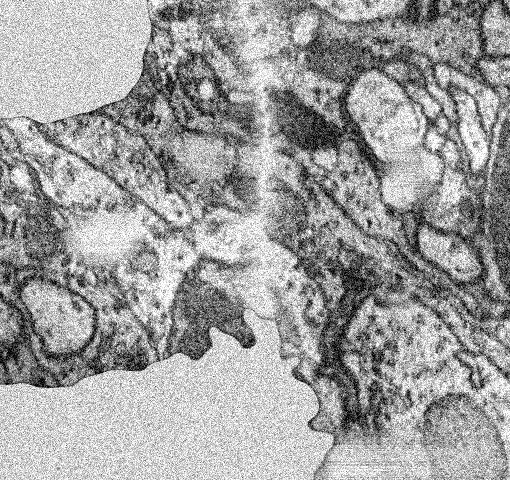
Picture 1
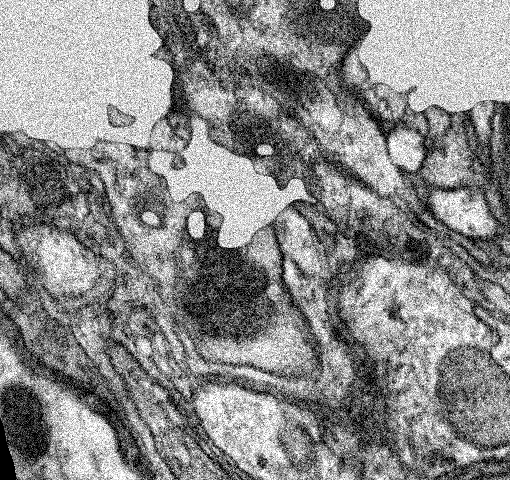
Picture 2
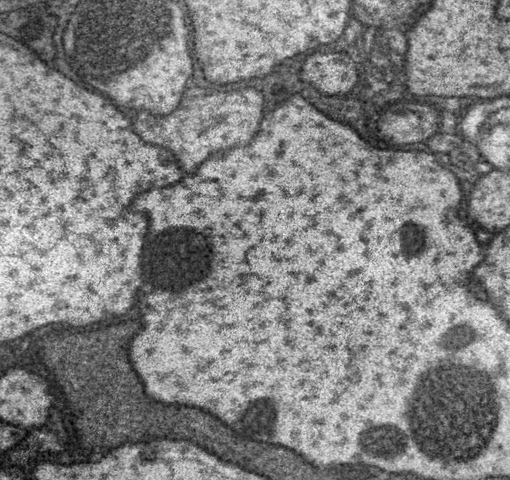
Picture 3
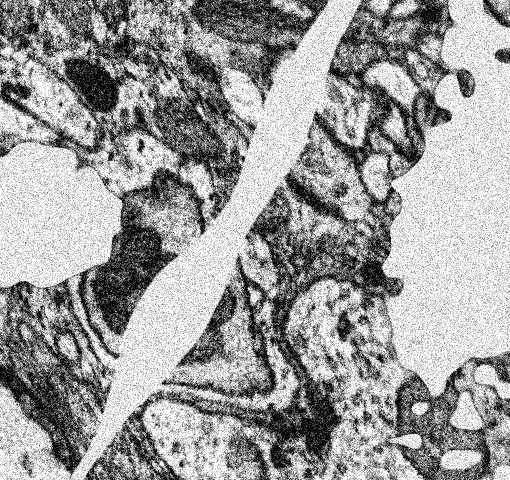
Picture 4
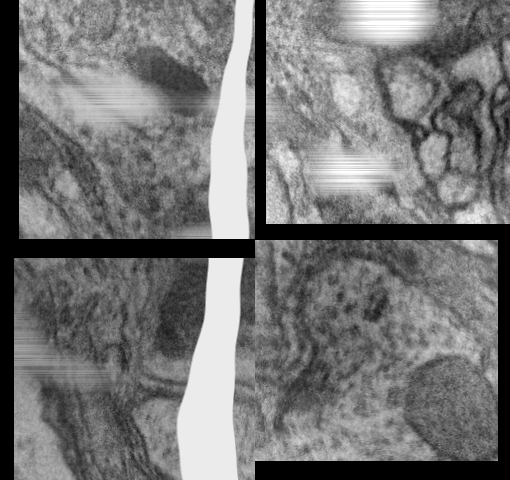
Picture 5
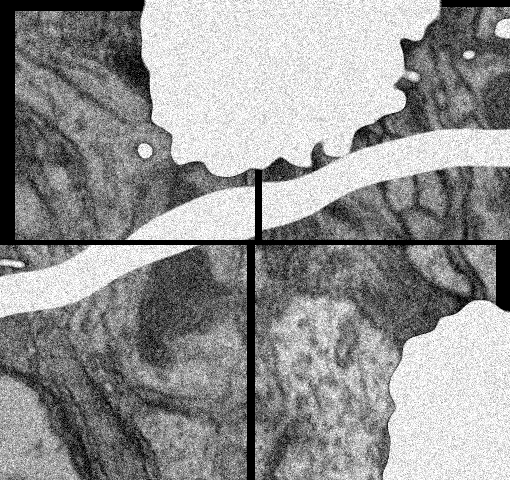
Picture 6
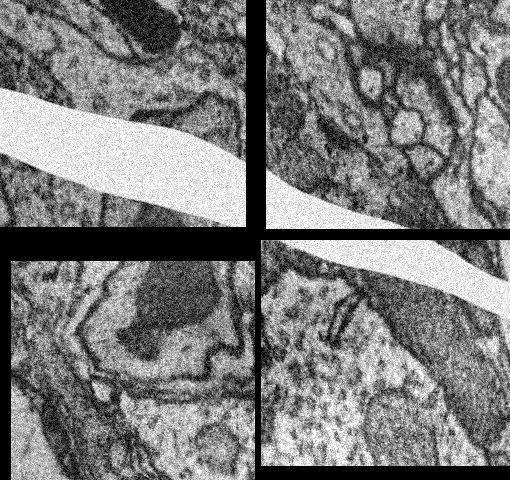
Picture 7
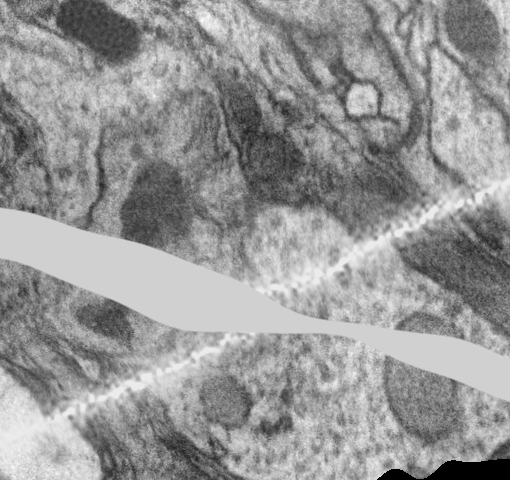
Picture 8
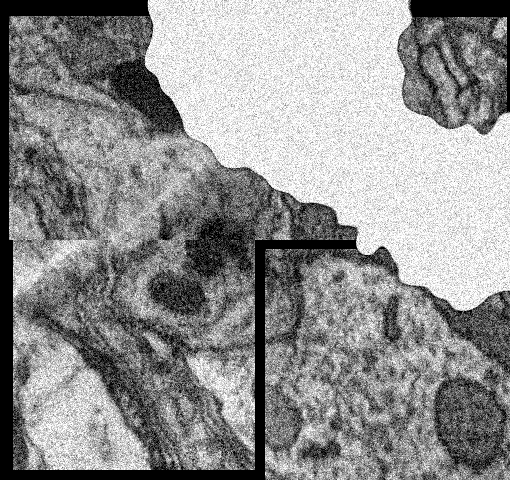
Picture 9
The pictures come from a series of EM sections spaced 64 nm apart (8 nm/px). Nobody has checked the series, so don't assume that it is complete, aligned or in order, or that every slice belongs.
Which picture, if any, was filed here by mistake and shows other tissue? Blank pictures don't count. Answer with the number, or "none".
3

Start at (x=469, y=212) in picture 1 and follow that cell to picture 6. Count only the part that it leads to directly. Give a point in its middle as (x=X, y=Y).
(x=425, y=230)

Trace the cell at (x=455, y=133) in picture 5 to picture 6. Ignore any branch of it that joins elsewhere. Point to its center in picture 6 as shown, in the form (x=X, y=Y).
(x=398, y=121)

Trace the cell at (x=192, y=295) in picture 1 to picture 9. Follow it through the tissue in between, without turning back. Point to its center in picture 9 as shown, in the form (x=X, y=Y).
(x=210, y=250)

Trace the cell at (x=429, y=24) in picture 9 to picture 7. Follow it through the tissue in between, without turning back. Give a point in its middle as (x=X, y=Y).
(x=436, y=7)

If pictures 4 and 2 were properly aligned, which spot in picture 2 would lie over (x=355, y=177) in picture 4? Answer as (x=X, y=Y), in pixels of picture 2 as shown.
(x=382, y=146)

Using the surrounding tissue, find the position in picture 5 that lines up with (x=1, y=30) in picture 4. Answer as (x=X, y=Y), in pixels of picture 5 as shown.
(x=83, y=21)

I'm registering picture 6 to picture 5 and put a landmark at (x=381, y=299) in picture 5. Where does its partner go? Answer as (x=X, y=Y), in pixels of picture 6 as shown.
(x=352, y=344)

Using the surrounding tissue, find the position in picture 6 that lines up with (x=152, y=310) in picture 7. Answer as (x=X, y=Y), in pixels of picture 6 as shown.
(x=153, y=313)

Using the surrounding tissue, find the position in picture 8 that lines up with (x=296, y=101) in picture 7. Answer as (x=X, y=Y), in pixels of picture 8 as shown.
(x=249, y=93)

